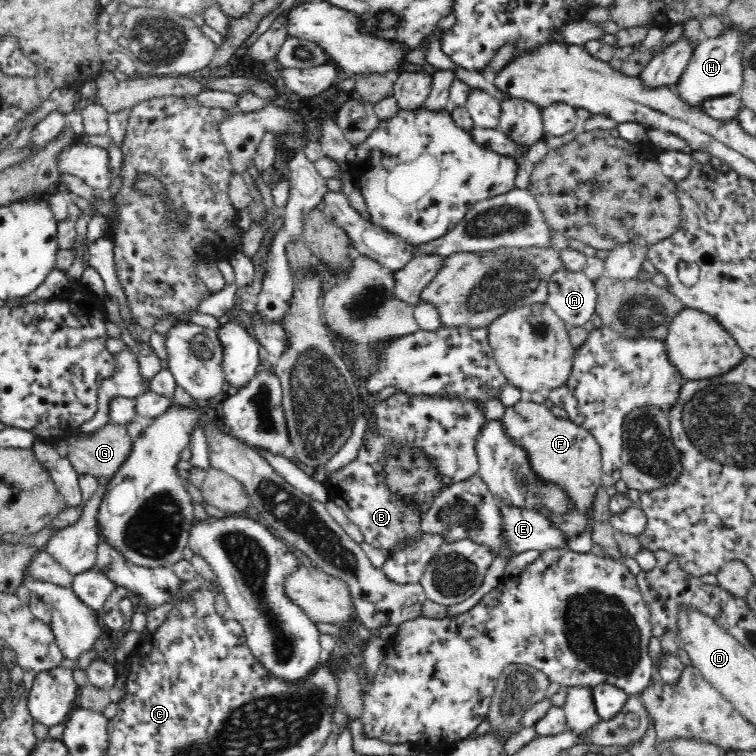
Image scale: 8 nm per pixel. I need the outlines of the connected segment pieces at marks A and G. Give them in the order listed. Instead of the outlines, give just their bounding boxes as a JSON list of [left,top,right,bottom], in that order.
[[547,268,597,327],[66,422,134,482]]

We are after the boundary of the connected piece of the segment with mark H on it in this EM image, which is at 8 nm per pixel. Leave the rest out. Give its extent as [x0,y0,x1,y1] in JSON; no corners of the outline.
[672,25,755,109]

